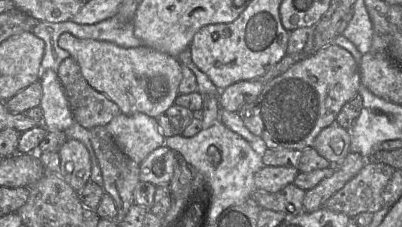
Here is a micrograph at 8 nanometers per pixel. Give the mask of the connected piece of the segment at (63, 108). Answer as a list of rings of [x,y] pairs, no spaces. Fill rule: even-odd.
[[[51,69],[40,72],[43,126],[48,131],[67,130],[75,122],[69,102],[57,73]]]

